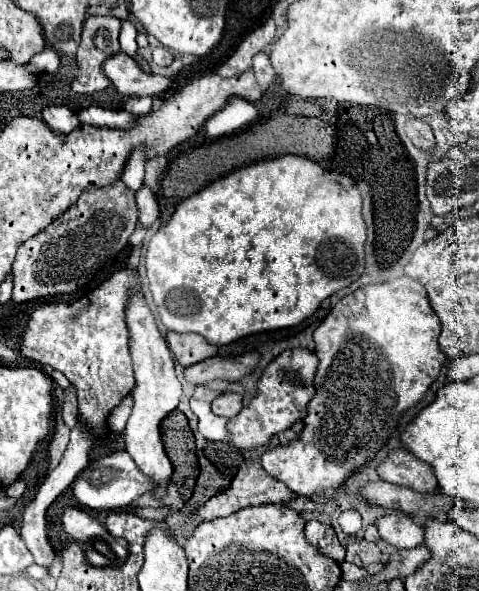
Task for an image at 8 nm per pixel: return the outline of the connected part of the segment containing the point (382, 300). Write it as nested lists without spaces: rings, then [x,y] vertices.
[[[411,277],[367,285],[343,297],[313,333],[319,365],[313,381],[315,395],[309,401],[303,431],[297,441],[267,449],[261,455],[263,469],[277,481],[283,481],[291,491],[305,497],[345,487],[351,475],[375,459],[397,429],[399,417],[409,407],[417,405],[431,383],[441,375],[447,355],[439,347],[439,331],[441,323],[429,305],[423,285]]]

